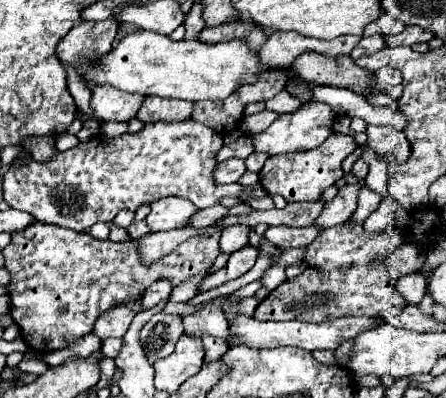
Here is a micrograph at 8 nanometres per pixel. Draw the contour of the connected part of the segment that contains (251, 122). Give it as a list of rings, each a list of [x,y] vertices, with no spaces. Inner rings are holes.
[[[262,110],[262,112],[258,112],[258,114],[246,116],[244,122],[242,122],[242,126],[240,126],[240,130],[242,130],[244,134],[258,134],[258,132],[266,130],[266,128],[276,120],[276,118],[278,118],[276,112]]]

